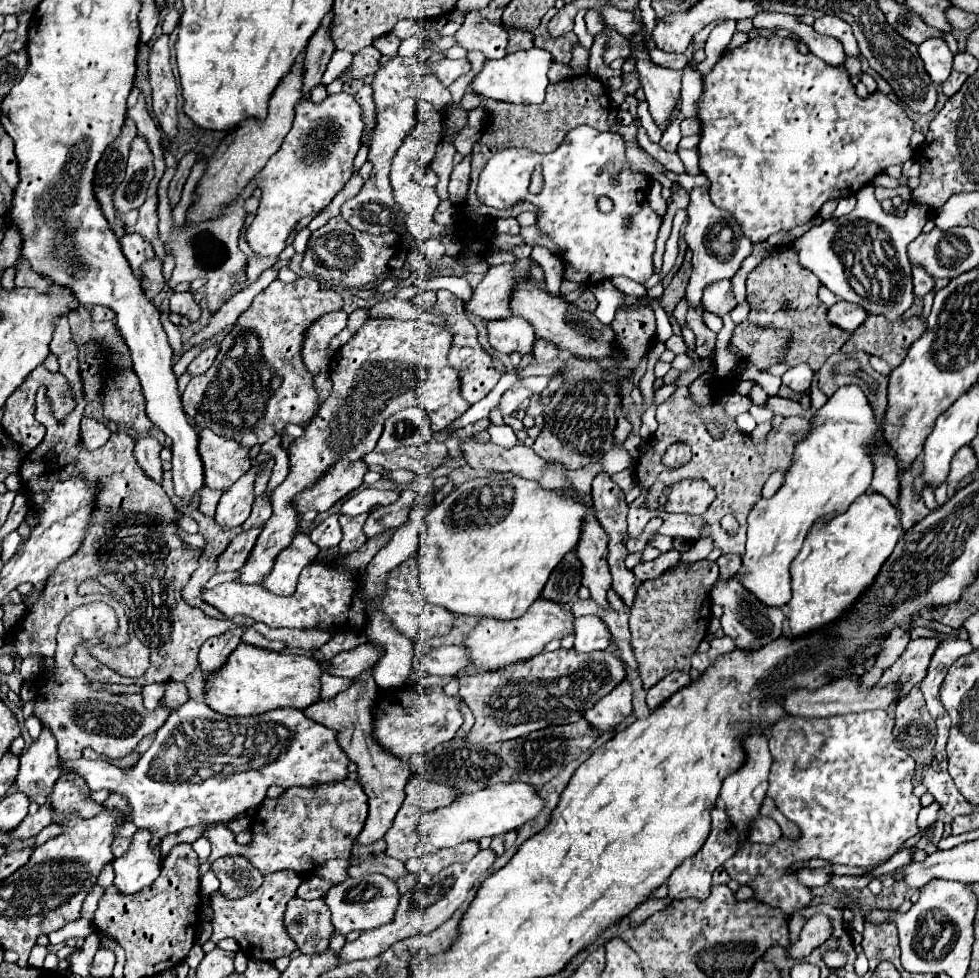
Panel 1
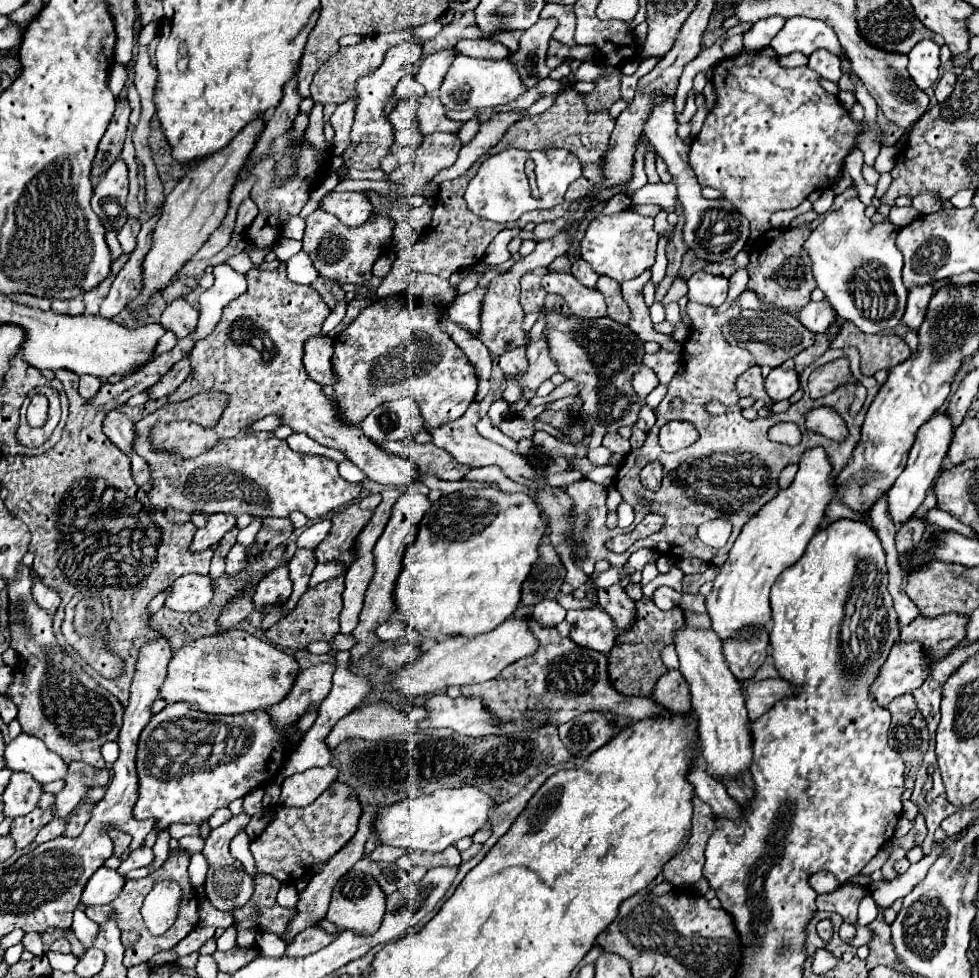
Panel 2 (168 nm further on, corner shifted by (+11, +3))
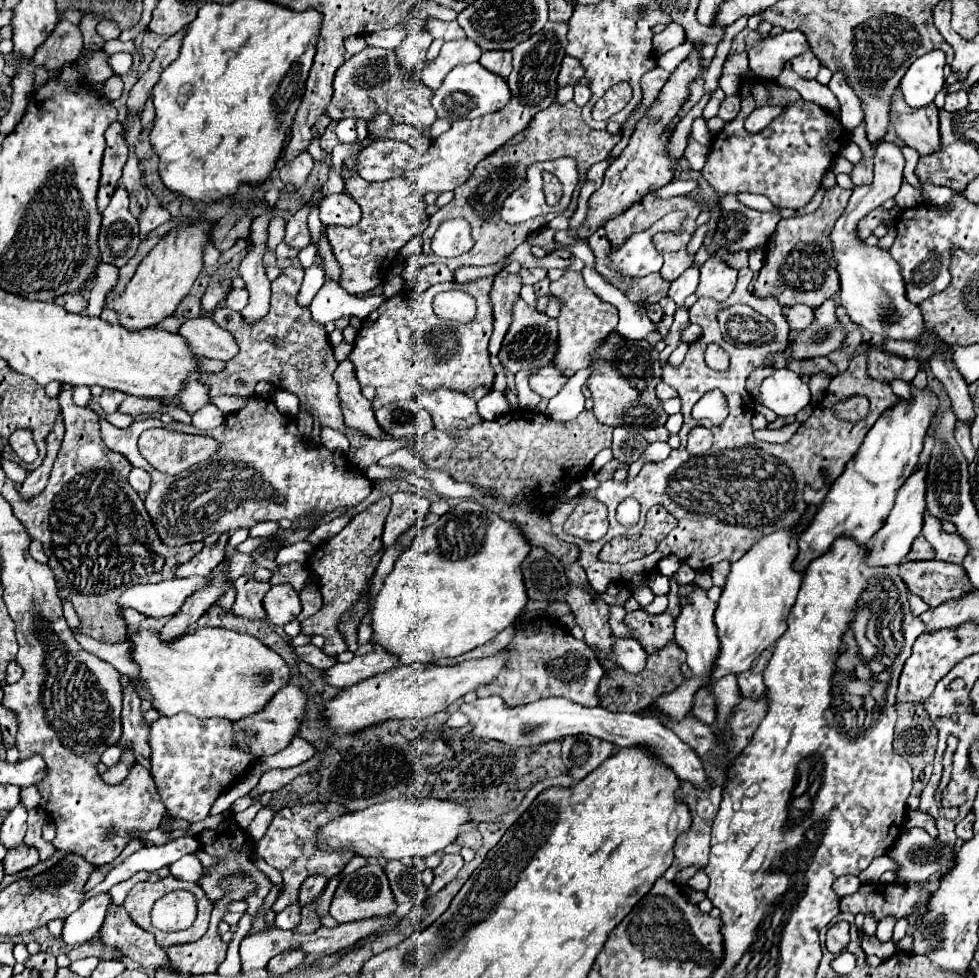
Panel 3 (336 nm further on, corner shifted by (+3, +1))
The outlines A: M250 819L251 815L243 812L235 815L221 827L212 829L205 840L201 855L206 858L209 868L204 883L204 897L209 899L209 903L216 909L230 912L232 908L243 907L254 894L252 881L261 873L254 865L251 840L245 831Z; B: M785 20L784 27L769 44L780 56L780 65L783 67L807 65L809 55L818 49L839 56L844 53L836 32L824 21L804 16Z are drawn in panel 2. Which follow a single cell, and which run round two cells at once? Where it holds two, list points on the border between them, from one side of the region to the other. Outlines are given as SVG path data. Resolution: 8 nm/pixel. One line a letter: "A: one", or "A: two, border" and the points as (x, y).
A: two, border (244, 830), (229, 843), (228, 850), (253, 878)
B: two, border (780, 56), (799, 50), (808, 57)

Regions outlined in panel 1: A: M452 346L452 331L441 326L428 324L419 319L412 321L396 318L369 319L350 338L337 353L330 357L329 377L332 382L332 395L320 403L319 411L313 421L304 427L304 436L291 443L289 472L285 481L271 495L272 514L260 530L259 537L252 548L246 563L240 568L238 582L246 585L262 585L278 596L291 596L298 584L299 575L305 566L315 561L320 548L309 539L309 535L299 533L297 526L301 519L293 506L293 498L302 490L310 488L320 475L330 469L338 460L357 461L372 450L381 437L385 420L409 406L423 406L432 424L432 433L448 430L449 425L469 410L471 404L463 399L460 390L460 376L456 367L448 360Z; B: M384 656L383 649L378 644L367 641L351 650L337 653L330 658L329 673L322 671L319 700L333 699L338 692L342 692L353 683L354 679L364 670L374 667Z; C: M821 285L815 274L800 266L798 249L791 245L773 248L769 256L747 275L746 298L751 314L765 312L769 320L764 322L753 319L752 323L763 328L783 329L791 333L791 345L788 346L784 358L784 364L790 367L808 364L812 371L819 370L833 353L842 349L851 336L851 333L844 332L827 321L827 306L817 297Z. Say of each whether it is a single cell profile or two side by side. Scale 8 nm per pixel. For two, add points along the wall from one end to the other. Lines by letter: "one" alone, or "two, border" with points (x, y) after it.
A: two, border (298, 532), (292, 537), (290, 544), (275, 558), (271, 570), (263, 579), (262, 584)
B: two, border (327, 673), (340, 676), (353, 679)
C: one

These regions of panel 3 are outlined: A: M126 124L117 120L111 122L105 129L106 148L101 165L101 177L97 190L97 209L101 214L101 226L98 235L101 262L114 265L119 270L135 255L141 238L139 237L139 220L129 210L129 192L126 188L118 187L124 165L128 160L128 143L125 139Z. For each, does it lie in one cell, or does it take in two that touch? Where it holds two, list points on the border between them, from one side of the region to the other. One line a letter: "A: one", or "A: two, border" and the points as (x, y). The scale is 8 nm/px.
A: two, border (118, 187), (111, 194), (109, 202), (101, 214)

